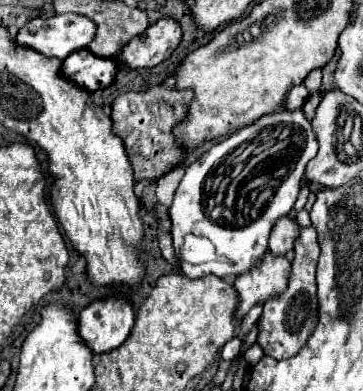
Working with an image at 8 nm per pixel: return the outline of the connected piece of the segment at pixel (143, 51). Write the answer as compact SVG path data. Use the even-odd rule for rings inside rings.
M161 18L151 24L139 38L133 38L121 52L119 60L127 68L151 68L161 64L179 46L183 36L181 24L175 18Z

